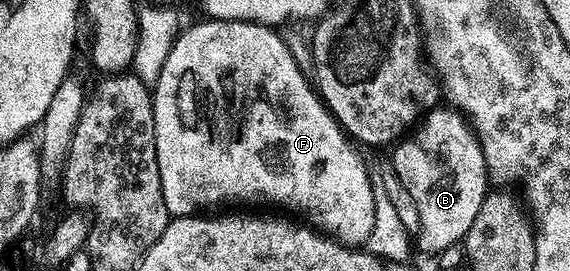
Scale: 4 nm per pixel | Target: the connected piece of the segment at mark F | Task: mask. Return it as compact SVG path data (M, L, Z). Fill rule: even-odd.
M204 19L204 24L195 24L192 28L184 27L179 33L179 37L175 40L175 45L169 50L169 58L165 58L165 66L161 66L161 78L157 78L157 82L153 86L153 103L155 105L155 149L157 150L157 166L161 174L161 190L165 194L165 206L168 213L172 217L176 216L194 216L202 213L204 210L211 210L214 204L276 204L279 208L288 208L291 212L300 212L304 216L302 219L306 221L310 227L328 235L332 240L338 240L341 244L348 246L366 245L367 239L373 234L374 226L374 198L373 190L370 186L370 178L368 176L368 165L363 165L363 160L359 157L360 149L345 135L342 128L335 121L331 111L328 110L326 104L323 103L318 91L313 87L312 81L306 80L301 74L301 70L297 70L297 62L293 62L293 54L289 54L289 50L285 46L282 35L274 27L265 24L250 24L244 20L212 20Z

